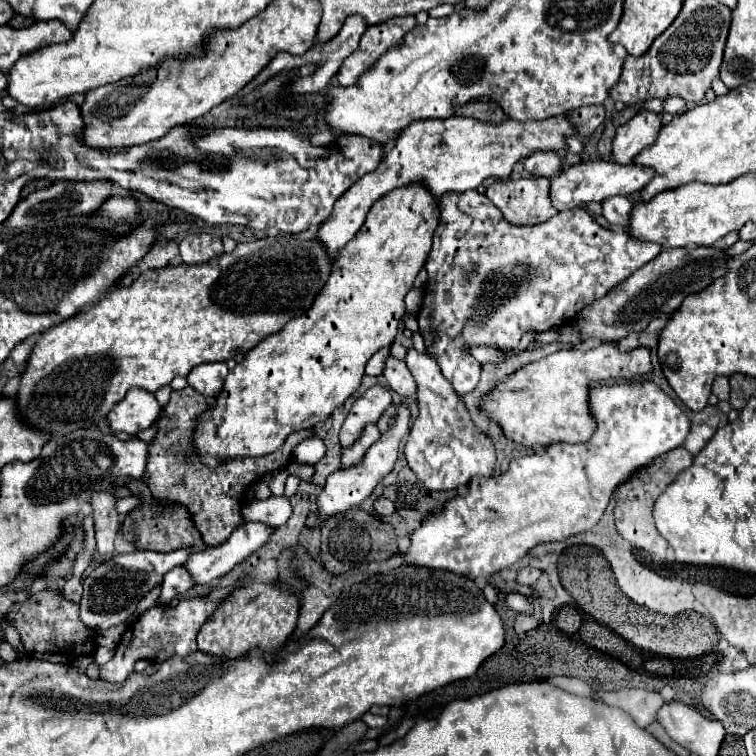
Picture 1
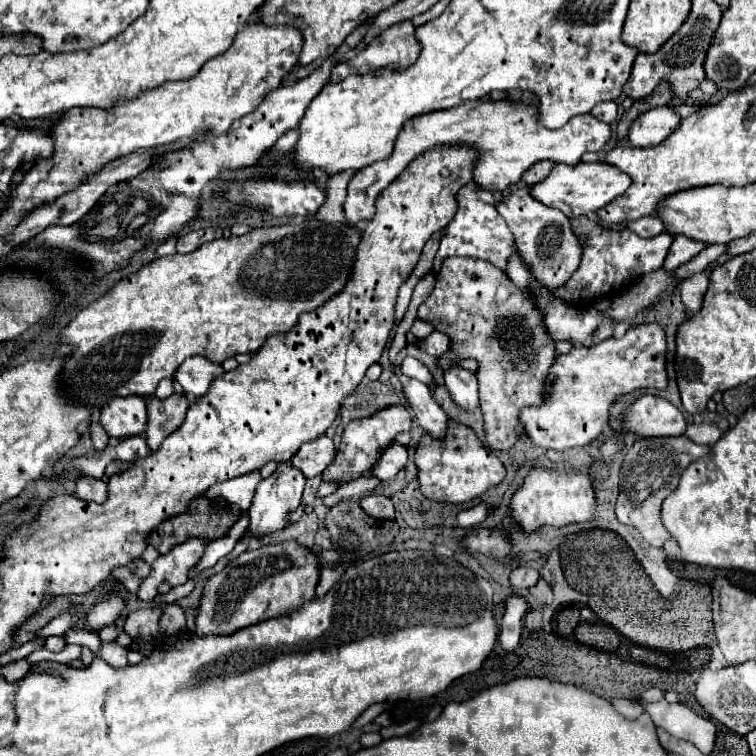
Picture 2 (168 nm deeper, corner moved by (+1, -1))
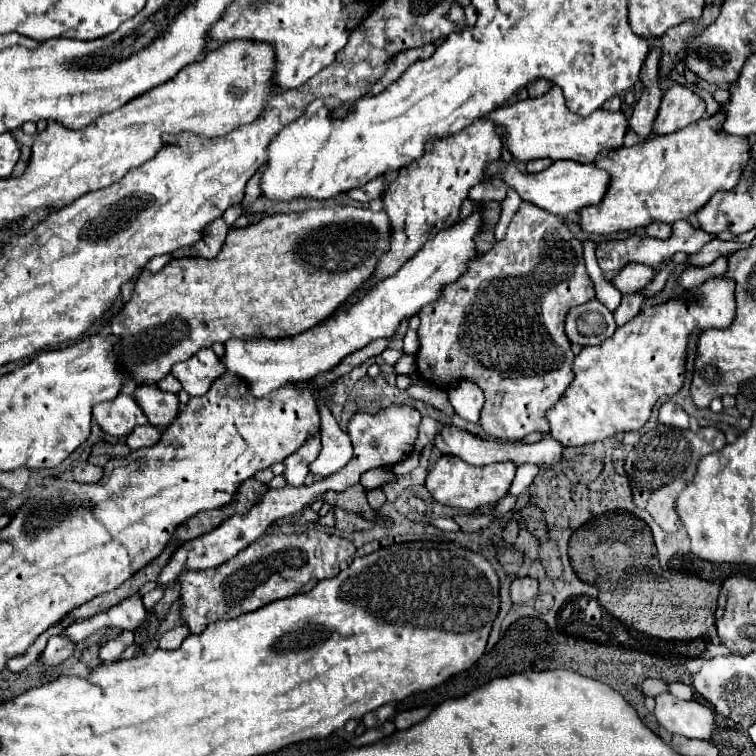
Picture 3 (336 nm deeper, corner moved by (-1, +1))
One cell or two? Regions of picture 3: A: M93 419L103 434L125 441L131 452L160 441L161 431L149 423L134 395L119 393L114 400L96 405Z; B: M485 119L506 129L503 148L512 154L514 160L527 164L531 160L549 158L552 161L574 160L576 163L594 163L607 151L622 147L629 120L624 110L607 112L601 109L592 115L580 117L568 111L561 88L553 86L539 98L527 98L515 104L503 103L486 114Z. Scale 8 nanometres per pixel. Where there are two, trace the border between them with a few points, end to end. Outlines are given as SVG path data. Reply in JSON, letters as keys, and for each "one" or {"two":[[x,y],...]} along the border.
{"A":{"two":[[149,423],[137,426],[123,440]]},"B":"one"}

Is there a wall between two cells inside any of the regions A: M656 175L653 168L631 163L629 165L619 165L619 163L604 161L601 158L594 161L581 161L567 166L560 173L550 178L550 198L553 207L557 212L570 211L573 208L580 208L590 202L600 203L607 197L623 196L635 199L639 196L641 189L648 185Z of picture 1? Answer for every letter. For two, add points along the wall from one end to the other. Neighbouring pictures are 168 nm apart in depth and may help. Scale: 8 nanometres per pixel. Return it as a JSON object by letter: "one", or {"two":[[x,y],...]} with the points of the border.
{"A":"one"}

